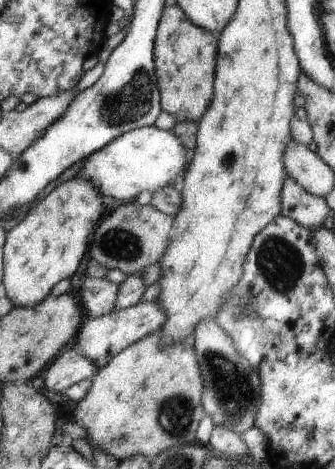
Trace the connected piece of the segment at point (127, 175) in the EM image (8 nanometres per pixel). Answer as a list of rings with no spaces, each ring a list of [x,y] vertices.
[[[143,126],[125,132],[116,140],[105,145],[99,152],[86,157],[78,171],[80,178],[92,182],[111,201],[135,201],[142,191],[151,193],[171,185],[180,171],[187,171],[190,154],[173,131],[165,131],[155,126]]]

